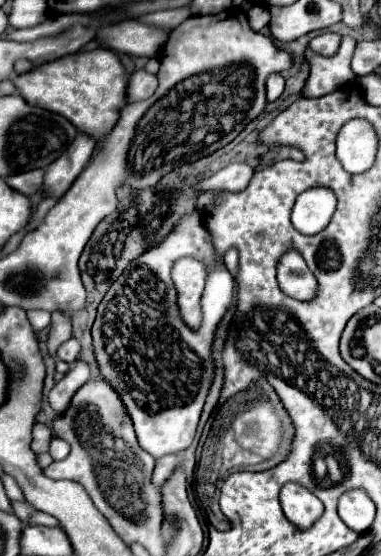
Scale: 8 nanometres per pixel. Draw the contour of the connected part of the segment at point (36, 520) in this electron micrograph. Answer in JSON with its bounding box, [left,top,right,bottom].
[25,511,59,526]

